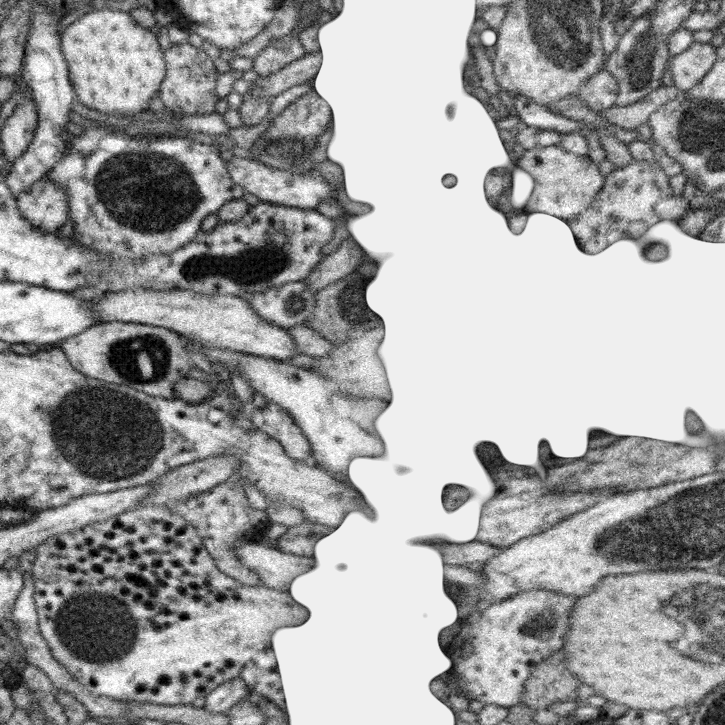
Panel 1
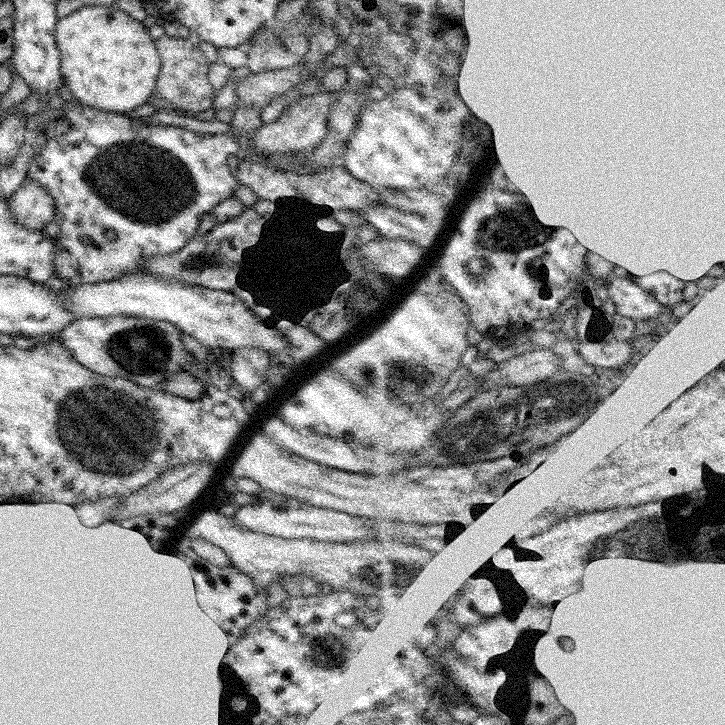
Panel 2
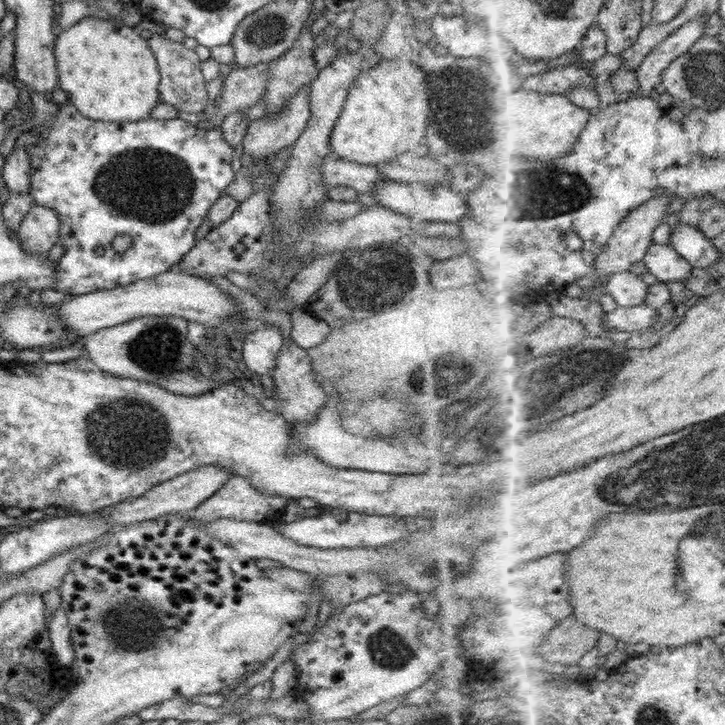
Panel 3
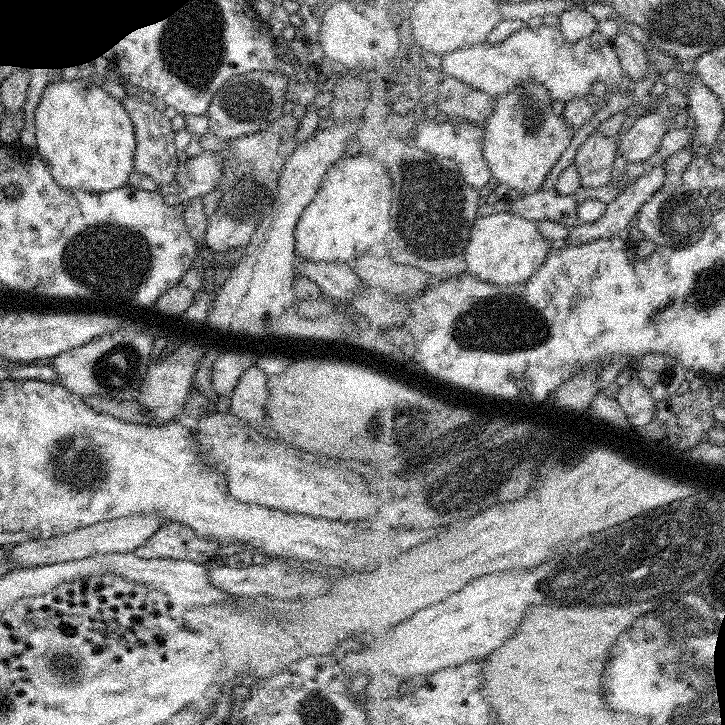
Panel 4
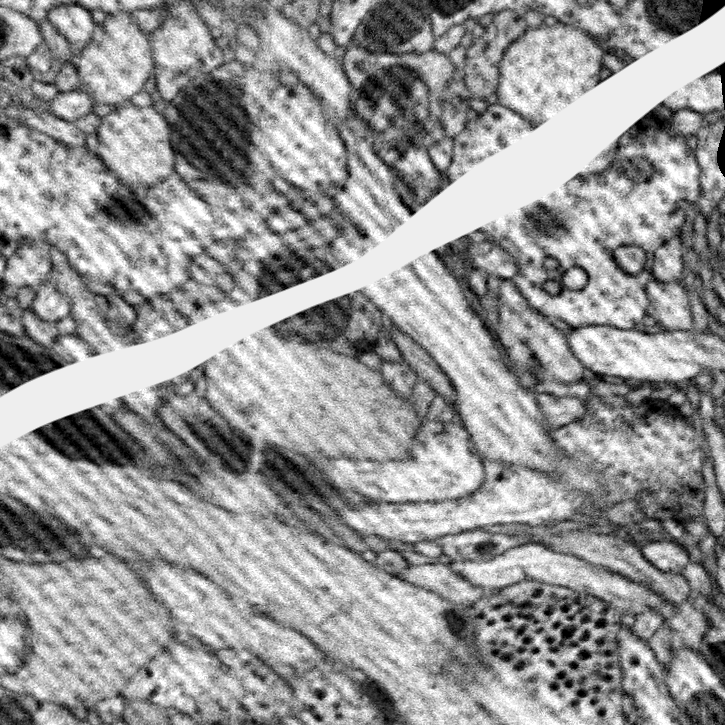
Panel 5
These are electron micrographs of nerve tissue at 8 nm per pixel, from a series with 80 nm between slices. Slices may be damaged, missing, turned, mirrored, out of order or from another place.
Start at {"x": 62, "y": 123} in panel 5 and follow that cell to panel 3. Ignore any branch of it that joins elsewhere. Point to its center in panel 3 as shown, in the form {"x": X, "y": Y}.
{"x": 650, "y": 73}

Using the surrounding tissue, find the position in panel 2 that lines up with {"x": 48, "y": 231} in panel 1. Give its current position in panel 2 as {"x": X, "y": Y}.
{"x": 41, "y": 222}

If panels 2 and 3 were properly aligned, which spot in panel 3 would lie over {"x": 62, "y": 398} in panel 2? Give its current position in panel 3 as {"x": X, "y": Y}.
{"x": 84, "y": 407}

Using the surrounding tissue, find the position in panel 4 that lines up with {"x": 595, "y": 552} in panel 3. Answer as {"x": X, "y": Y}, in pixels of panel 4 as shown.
{"x": 532, "y": 651}

